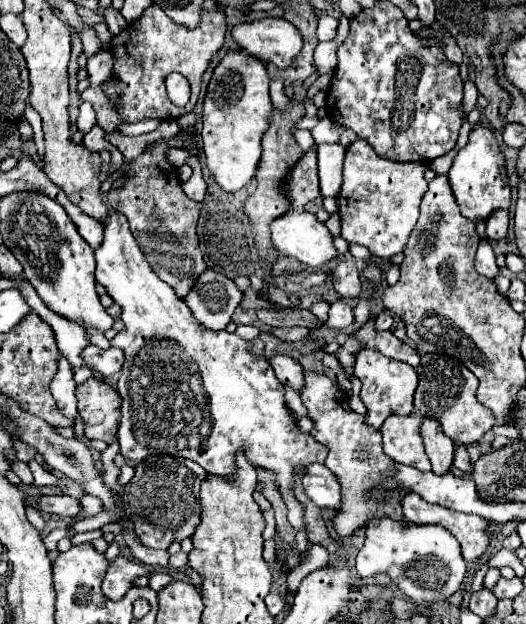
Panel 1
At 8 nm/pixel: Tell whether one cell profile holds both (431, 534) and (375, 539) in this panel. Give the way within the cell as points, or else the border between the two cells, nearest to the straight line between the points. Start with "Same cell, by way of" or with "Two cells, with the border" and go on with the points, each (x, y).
Same cell, by way of (403, 541)

